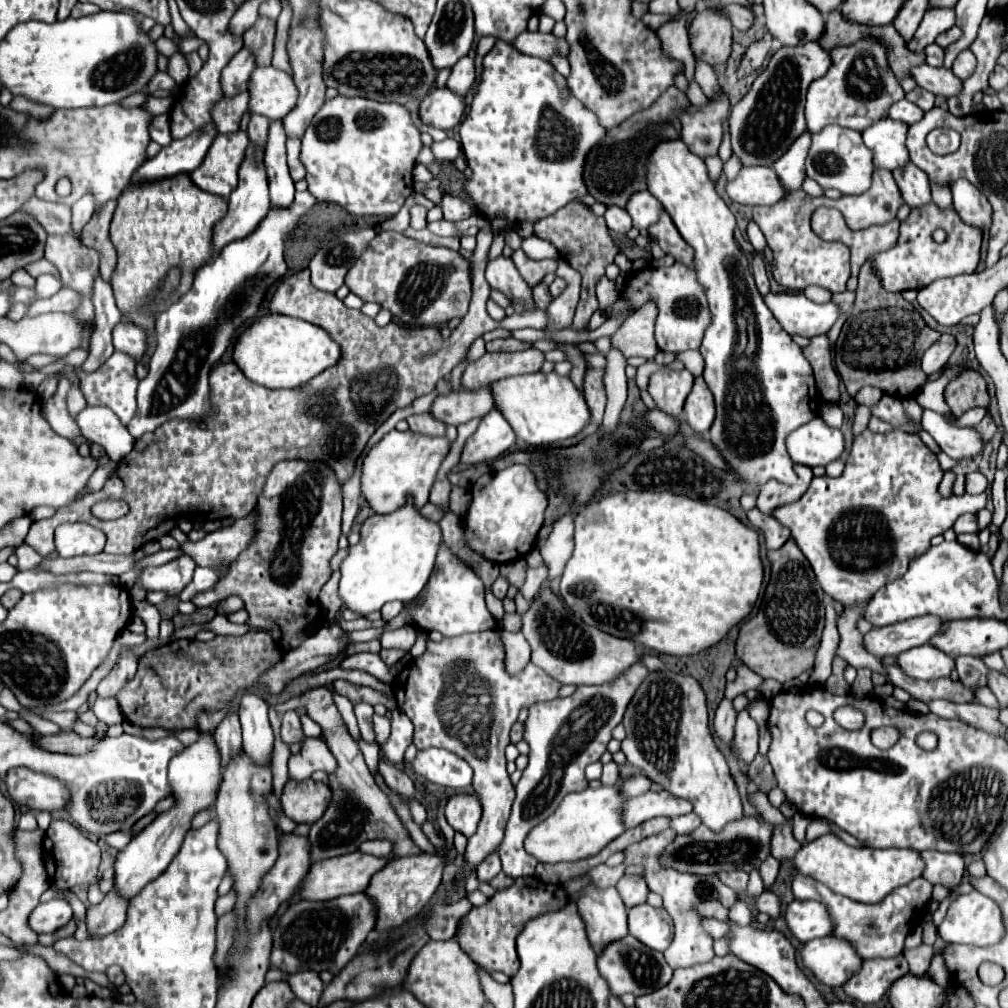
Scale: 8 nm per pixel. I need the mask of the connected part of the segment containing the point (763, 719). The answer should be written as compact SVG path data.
M761 700L761 702L753 704L753 706L749 708L749 714L751 714L751 718L757 722L757 726L763 728L763 726L767 724L767 718L769 718L769 702L767 702L767 700Z

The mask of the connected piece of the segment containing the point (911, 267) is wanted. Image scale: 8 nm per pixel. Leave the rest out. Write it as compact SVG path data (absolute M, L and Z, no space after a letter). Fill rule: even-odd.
M929 202L927 206L913 208L911 214L901 222L901 234L895 248L873 254L869 256L869 260L871 260L871 268L881 280L881 286L887 292L919 290L937 278L975 272L979 264L981 238L983 238L981 230L977 226L963 224L959 214L955 214L953 206L939 208L935 202ZM937 228L943 228L947 232L947 240L943 244L937 244L933 240L933 232Z

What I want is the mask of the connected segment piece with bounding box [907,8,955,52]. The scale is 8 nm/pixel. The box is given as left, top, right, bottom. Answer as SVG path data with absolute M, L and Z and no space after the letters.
M929 8L923 22L919 24L913 40L907 44L909 50L919 52L925 46L933 44L941 32L947 32L955 26L955 10L953 8Z

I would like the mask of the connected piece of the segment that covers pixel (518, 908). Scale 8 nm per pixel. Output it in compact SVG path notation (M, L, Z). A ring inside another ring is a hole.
M537 876L517 878L507 890L497 892L485 906L473 906L471 912L461 918L456 937L459 946L477 962L487 974L503 972L513 976L519 970L519 958L515 952L515 938L525 928L529 918L537 918L547 912L555 912L567 904L567 892L561 884L547 884Z

